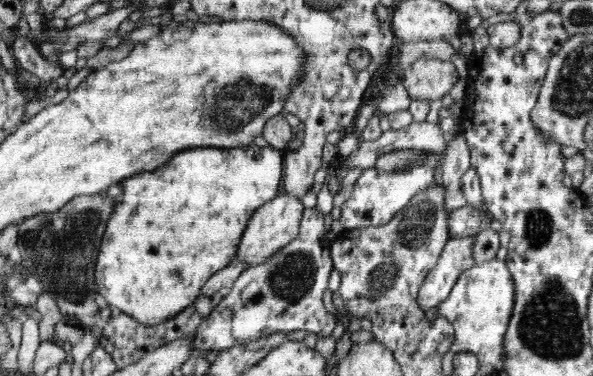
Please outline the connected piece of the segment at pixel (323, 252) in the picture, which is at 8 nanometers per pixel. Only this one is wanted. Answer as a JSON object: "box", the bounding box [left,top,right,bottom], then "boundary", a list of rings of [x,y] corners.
{"box":[193,207,338,352],"boundary":[[[317,207],[304,209],[299,225],[299,234],[272,257],[260,265],[248,266],[232,284],[228,295],[220,301],[214,311],[198,326],[193,343],[195,350],[204,352],[224,352],[235,346],[245,345],[274,333],[292,331],[310,332],[317,338],[332,335],[338,320],[327,312],[322,302],[322,295],[328,289],[328,277],[335,267],[330,256],[331,241],[326,237],[324,214]]]}

